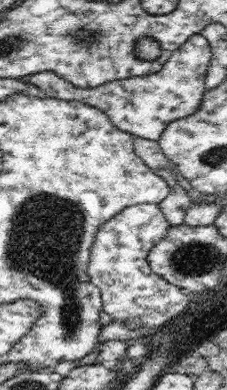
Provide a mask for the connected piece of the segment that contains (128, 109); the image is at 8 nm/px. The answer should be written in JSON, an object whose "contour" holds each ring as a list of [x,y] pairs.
{"contour":[[[196,33],[190,35],[188,40],[172,53],[171,58],[158,73],[116,80],[90,89],[77,88],[73,83],[53,74],[53,71],[41,71],[27,75],[23,79],[27,83],[32,83],[47,97],[98,107],[110,117],[111,122],[120,131],[134,137],[158,141],[173,121],[193,115],[200,108],[203,95],[207,91],[205,82],[211,59],[210,43],[203,34]]]}

